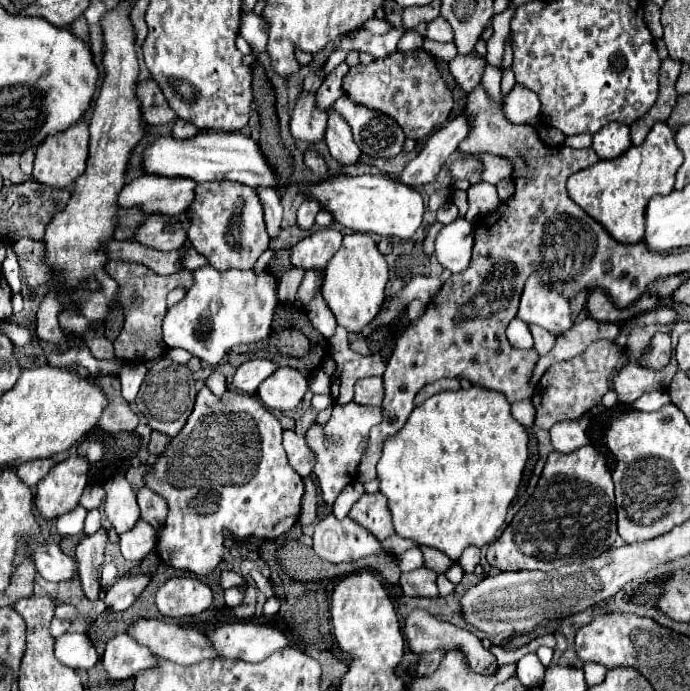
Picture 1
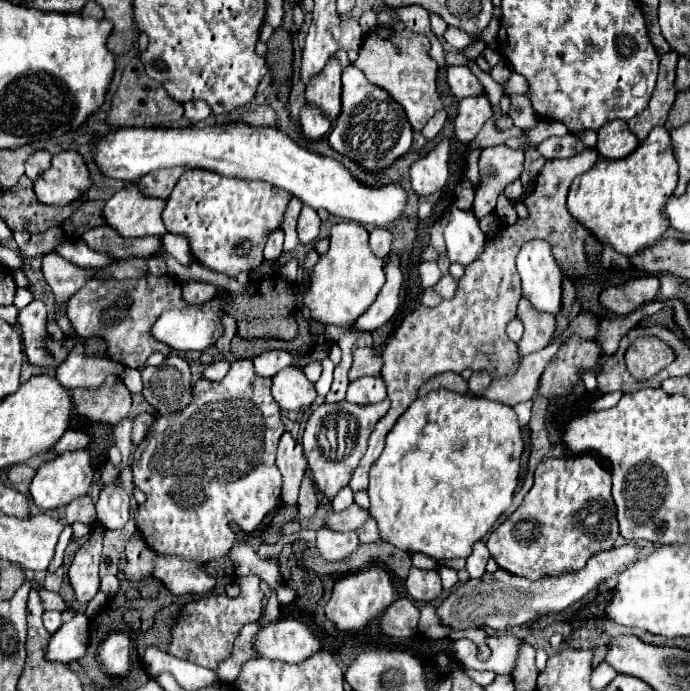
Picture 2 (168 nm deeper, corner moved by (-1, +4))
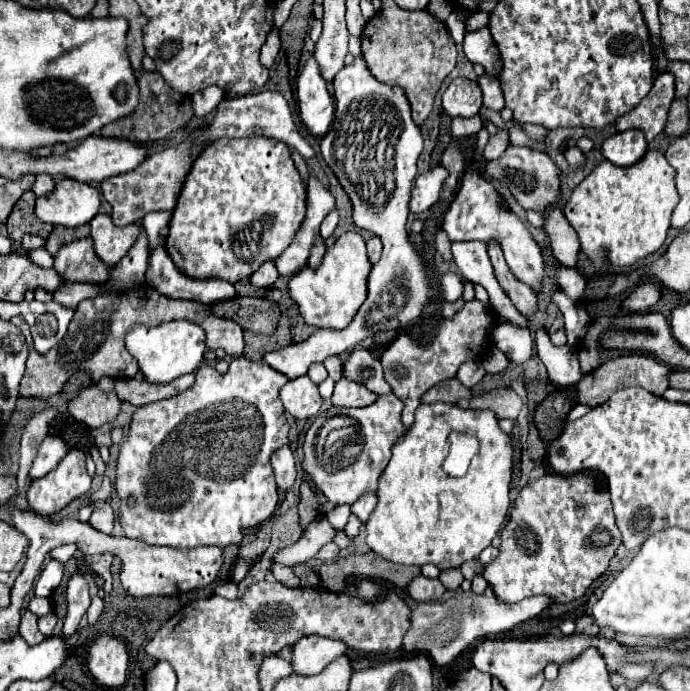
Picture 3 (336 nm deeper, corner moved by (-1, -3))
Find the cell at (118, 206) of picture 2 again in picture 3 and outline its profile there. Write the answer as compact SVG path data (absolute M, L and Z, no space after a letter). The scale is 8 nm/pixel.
M96 215L90 221L90 237L94 241L94 251L102 263L114 267L134 245L140 235L140 225L116 227L110 215Z

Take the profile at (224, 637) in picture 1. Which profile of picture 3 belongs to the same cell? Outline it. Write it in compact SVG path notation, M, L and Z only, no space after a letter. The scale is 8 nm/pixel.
M308 635L292 647L294 673L318 675L326 665L330 665L340 655L344 655L346 649L348 649L348 645L342 643L342 639Z

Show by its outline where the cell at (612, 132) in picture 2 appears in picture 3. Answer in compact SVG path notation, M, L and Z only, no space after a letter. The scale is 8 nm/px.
M630 129L630 131L608 137L602 147L604 159L620 167L638 163L646 155L646 151L648 151L648 143L644 139L644 133L638 129Z

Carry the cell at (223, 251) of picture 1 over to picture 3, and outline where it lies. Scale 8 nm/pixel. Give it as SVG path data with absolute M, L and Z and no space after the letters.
M250 135L250 139L216 139L192 165L184 187L180 191L178 203L172 211L172 219L170 219L170 233L166 237L166 251L170 253L174 265L186 273L188 277L194 279L210 279L210 277L218 277L218 279L226 279L230 283L238 283L242 279L248 279L254 271L258 271L258 267L266 261L274 261L278 255L282 255L282 251L292 243L294 235L298 233L298 229L302 227L306 215L306 185L290 157L290 151L284 143L278 143L278 139L262 139L262 135Z

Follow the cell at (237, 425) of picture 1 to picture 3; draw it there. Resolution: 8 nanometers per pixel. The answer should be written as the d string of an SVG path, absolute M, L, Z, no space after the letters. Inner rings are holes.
M236 357L234 361L230 361L230 367L226 373L218 373L212 365L204 363L196 371L196 383L192 389L180 393L178 397L138 407L136 413L132 415L128 437L120 447L120 455L118 455L118 463L116 463L116 479L114 479L114 489L116 489L116 495L120 499L118 519L122 523L124 535L130 539L144 541L146 545L164 545L164 547L178 547L178 549L194 549L194 547L204 547L204 545L226 547L232 543L240 543L242 531L246 527L258 527L260 523L264 523L274 513L274 509L278 505L278 487L274 481L272 467L270 467L270 455L288 443L288 421L286 421L282 401L278 399L280 389L286 381L288 379L282 373L274 371L264 361L248 361L244 357ZM128 497L134 497L136 503L128 505Z

